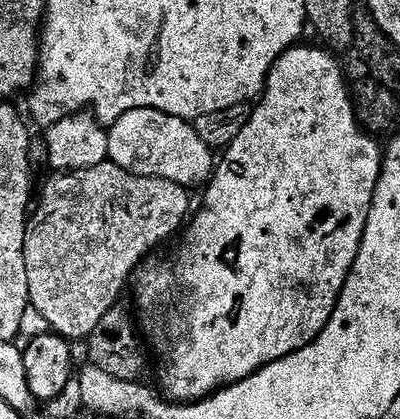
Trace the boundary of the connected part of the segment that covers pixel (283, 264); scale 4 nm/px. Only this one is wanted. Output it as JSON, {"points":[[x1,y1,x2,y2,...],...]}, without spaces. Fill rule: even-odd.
{"points":[[302,46,290,47,276,61,276,65,272,65,266,78,266,87,253,104,249,121,244,125,244,129,240,129,236,141,232,141,229,147,221,152,214,173,210,176,210,182,205,184,206,196,202,199,202,208,193,212,188,226,181,232,174,256,171,259,161,259,158,253,151,254,139,263,132,276,134,303,138,306,136,323,148,343,150,338,149,346,152,351,154,346,154,351,162,362,158,367,157,386,167,400,189,403,204,399,207,395,214,394,219,387,238,383,250,375,255,375,260,368,267,367,269,363,288,357,293,351,299,351,301,347,309,345,322,332,324,325,328,325,346,284,348,273,354,267,368,221,372,197,376,193,378,179,382,176,384,151,380,143,378,147,379,140,375,136,364,133,354,109,351,88,348,83,346,87,342,67,333,59,335,56,321,46]]}

